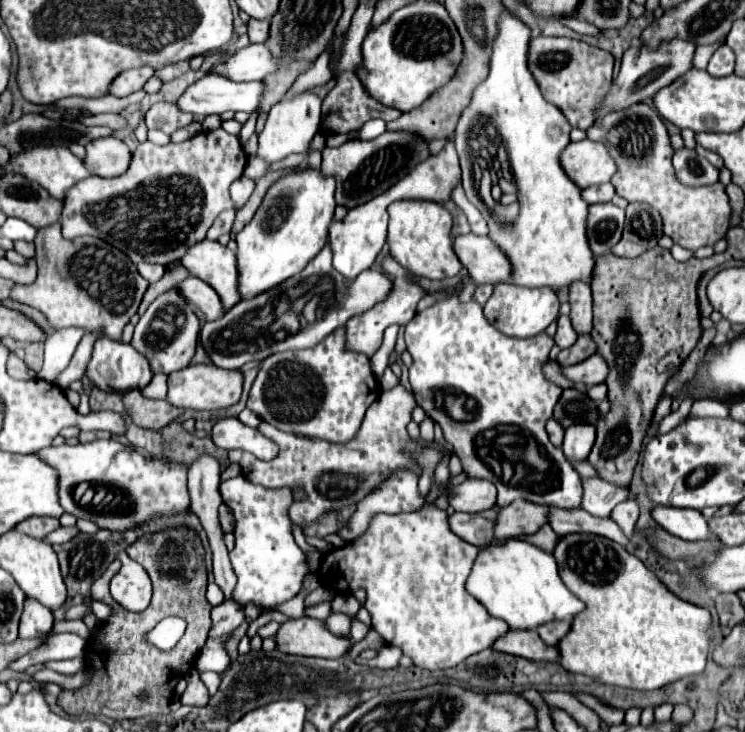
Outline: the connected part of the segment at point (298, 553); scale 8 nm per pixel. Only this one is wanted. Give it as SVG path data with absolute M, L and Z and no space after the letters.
M244 476L230 478L220 484L220 494L224 504L230 506L236 518L234 536L236 548L230 552L232 568L238 576L238 584L234 588L234 600L240 604L254 602L260 608L282 604L294 596L304 586L304 578L312 572L304 552L298 548L290 534L290 518L288 518L288 504L290 504L290 490L278 488L268 490L256 486Z

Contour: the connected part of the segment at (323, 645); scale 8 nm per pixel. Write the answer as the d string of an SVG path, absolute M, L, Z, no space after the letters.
M298 618L280 626L274 636L276 648L284 654L316 656L316 658L340 658L348 652L350 640L338 638L328 632L322 620Z

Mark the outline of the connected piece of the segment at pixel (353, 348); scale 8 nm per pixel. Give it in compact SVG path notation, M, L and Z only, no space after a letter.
M384 256L384 272L388 272L388 274L394 276L396 288L394 288L394 292L390 294L390 298L386 302L382 302L376 308L372 308L372 310L368 310L368 312L364 312L364 314L354 316L352 320L348 320L348 324L346 324L346 348L350 352L372 356L380 348L380 344L382 344L384 328L388 328L390 324L398 324L398 326L408 324L414 318L414 314L416 314L418 300L424 296L424 290L420 286L410 284L406 280L408 272L400 264L396 264L396 260L392 256Z

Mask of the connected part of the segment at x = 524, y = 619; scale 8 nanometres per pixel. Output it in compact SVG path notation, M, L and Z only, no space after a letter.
M508 538L504 544L492 544L492 546L486 546L484 550L480 550L476 556L476 562L472 566L472 572L466 580L466 590L480 604L484 604L492 616L502 618L510 628L520 628L520 630L532 630L550 620L572 620L578 612L584 610L584 602L580 602L578 596L572 594L566 588L566 584L560 580L552 554L540 550L534 544L518 540L518 538Z

